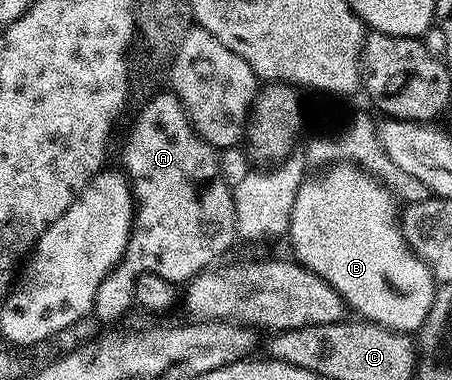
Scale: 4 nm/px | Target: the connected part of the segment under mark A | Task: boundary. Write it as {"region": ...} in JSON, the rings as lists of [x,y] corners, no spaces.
{"region":[[[163,91],[139,111],[122,145],[122,165],[134,191],[134,230],[130,232],[130,242],[124,255],[104,283],[100,283],[100,291],[96,291],[92,313],[102,321],[118,321],[129,311],[130,305],[132,309],[136,279],[140,275],[151,273],[167,279],[179,277],[182,283],[189,282],[191,277],[197,277],[202,270],[211,268],[217,262],[214,261],[217,257],[224,256],[233,247],[234,237],[238,233],[234,194],[225,181],[219,150],[195,131],[186,108],[173,93]]]}

